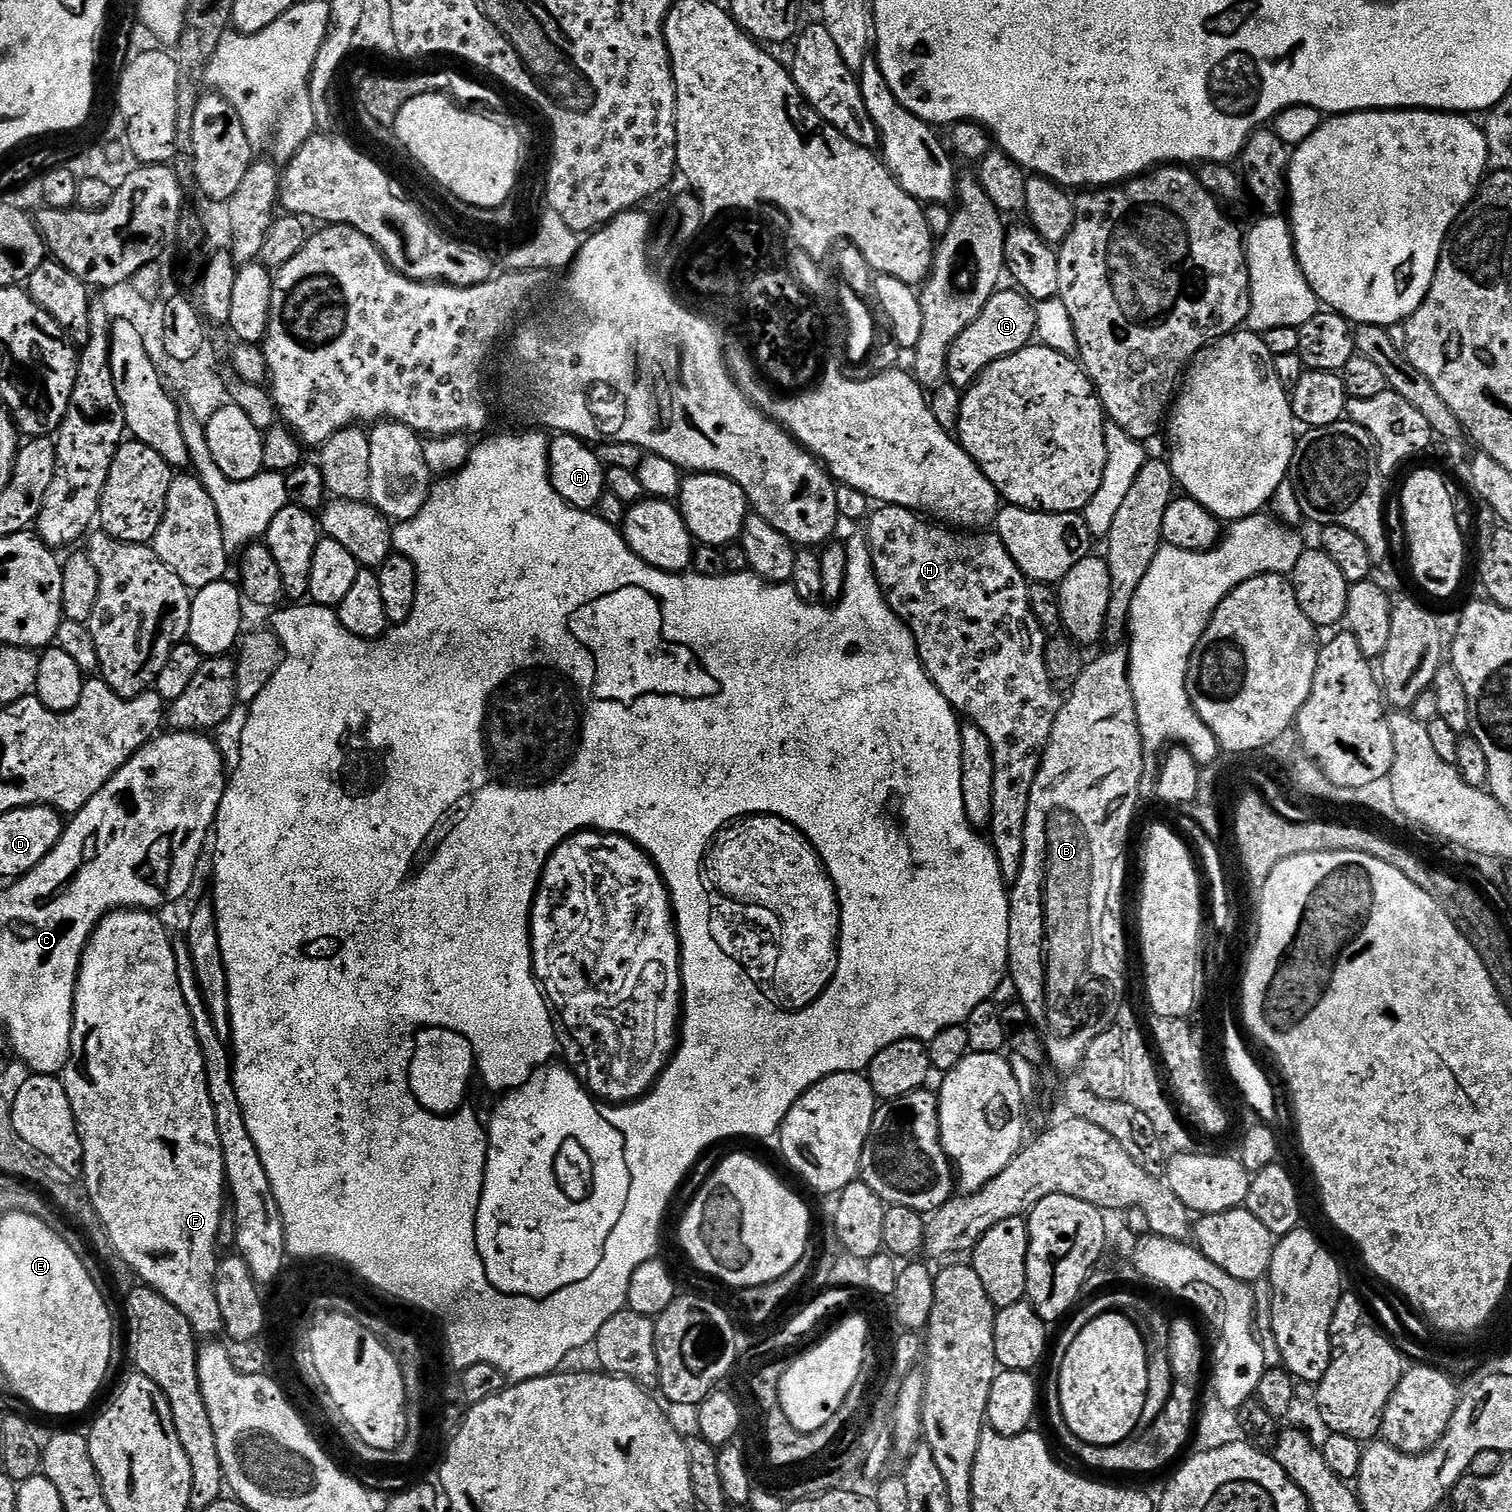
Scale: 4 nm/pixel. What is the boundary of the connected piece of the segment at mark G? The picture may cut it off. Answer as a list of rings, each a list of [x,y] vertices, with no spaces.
[[[1015,287],[1006,288],[993,294],[982,314],[966,326],[950,348],[946,380],[959,390],[967,390],[994,362],[1033,343],[1036,336],[1036,304]]]

